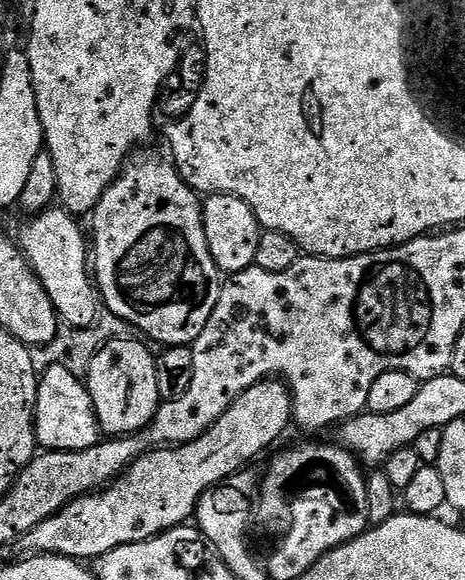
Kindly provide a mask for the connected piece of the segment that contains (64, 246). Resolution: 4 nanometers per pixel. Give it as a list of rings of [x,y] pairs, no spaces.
[[[59,205],[28,219],[17,234],[17,242],[49,293],[60,320],[68,328],[93,328],[101,315],[101,299],[89,270],[89,239],[79,228],[80,220]]]

